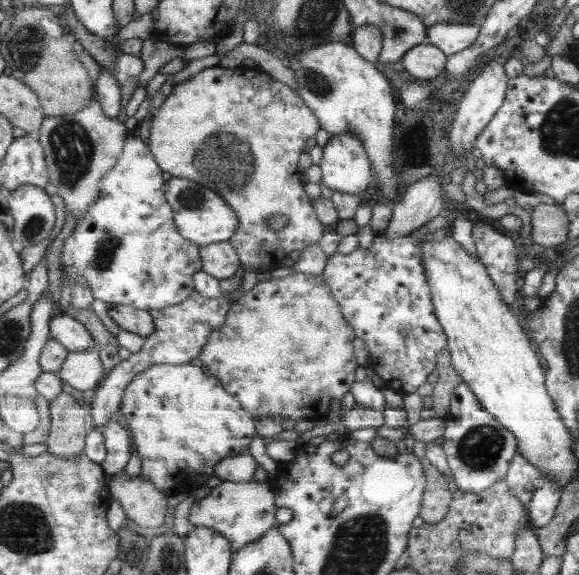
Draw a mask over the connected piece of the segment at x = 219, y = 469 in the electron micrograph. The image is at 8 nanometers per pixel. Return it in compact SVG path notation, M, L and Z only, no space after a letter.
M246 448L240 452L240 455L223 459L214 466L214 469L215 475L224 482L248 483L255 479L258 466L250 449Z

